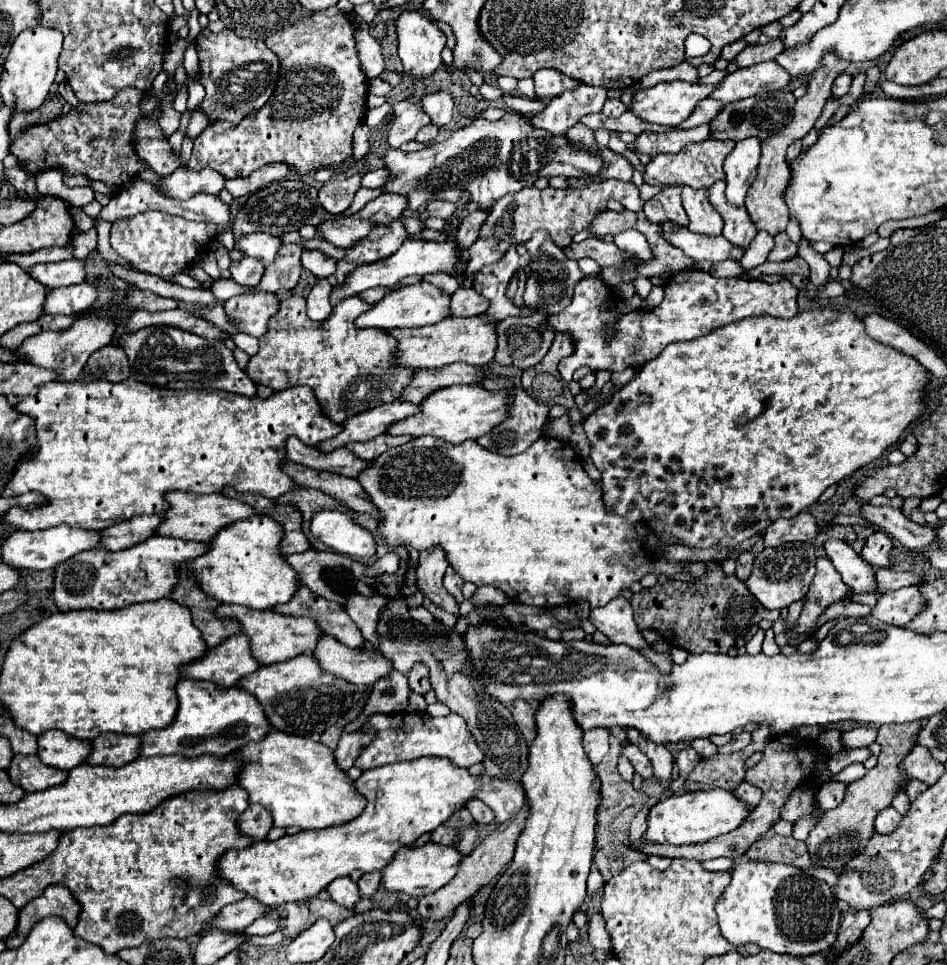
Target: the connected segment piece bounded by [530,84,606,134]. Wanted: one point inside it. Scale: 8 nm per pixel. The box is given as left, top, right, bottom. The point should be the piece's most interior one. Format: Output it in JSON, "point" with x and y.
{"point":[564,111]}

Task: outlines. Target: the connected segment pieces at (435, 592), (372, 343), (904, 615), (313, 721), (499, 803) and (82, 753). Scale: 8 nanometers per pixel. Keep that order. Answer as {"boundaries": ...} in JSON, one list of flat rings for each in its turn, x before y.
{"boundaries":[[[430,548,420,552,420,566,416,570,418,586,424,596,428,596,436,606,444,608,446,612,454,614,456,618,462,618,460,614,460,604,456,598,450,596,450,592,442,586,444,572,448,568,448,558,442,548]],[[290,296,280,302,278,314,270,320,268,332,258,338,260,350,250,358,246,374,272,390,286,390,296,384,310,386,322,406,322,412,336,424,372,410,380,404,400,400,402,390,412,382,414,368,398,364,394,356,398,340,382,328,358,328,356,318,370,310,372,304,360,296,340,300,330,318,314,322,306,314,306,300]],[[908,586,886,592,872,608,872,616,892,626,906,626,922,610,926,610,926,598,920,594,918,586]],[[302,654,298,658,290,658,290,662,274,666,262,666,254,674,242,678,238,686,258,698,266,718,276,730,296,736,320,736,350,710,354,698,352,684,324,672,312,654]],[[418,758,414,762,396,762,394,766,366,770,356,780,356,790,368,800,356,820,346,826,302,830,294,836,282,836,276,842,264,840,244,850,230,850,220,858,218,874,266,906,276,908,284,902,310,900,338,876,348,876,354,870,382,870,402,846,412,846,422,834,434,832,448,822,454,812,466,808,472,798,492,808,496,824,518,814,526,800,520,782,472,776,466,768,456,766,448,758]],[[50,730,50,734,38,736,38,756,42,762,66,772,84,764,90,752,90,742,70,738,70,734,64,734,62,730]]]}

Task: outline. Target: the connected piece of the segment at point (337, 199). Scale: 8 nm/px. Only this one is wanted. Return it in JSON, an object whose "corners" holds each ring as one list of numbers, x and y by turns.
{"corners":[[366,162,364,168,360,172,356,172,354,176,350,176,346,180,326,182,318,192,318,198,320,198,320,204,324,206,324,210,330,214,342,214,352,204,352,198,354,198,356,190,360,188,360,180,368,170,370,170,370,164]]}

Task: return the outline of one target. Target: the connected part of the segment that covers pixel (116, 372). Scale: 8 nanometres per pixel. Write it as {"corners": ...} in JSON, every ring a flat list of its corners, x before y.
{"corners":[[106,346,94,352,84,368,86,374,94,378,104,378,110,382,122,382,130,376,128,358,120,346]]}

